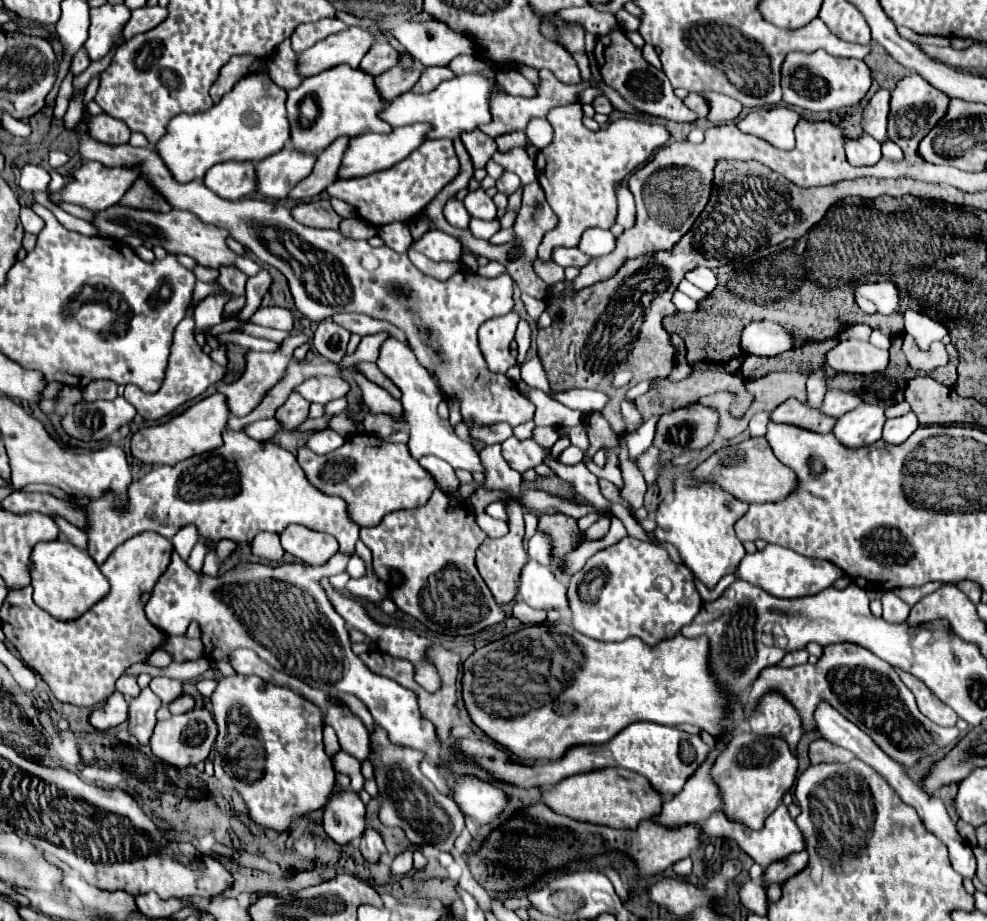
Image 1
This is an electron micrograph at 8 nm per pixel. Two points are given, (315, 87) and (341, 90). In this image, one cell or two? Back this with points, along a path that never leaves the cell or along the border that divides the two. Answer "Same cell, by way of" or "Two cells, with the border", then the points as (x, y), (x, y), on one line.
Same cell, by way of (326, 81)

